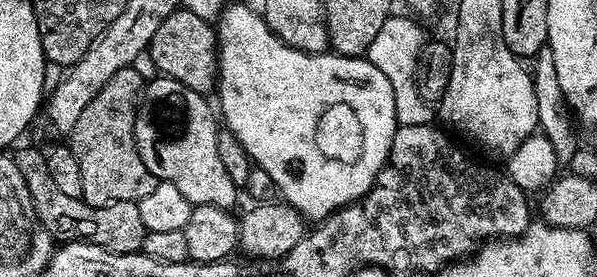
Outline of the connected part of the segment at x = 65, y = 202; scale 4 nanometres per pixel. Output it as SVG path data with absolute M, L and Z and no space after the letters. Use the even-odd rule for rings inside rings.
M22 150L16 154L20 168L20 176L30 189L32 204L36 208L36 216L40 224L59 243L91 242L108 252L117 254L139 253L144 244L146 229L144 220L140 220L140 208L137 201L109 203L104 207L92 207L80 198L66 196L60 192L59 186L52 180L52 175L46 163L47 155L38 150Z

